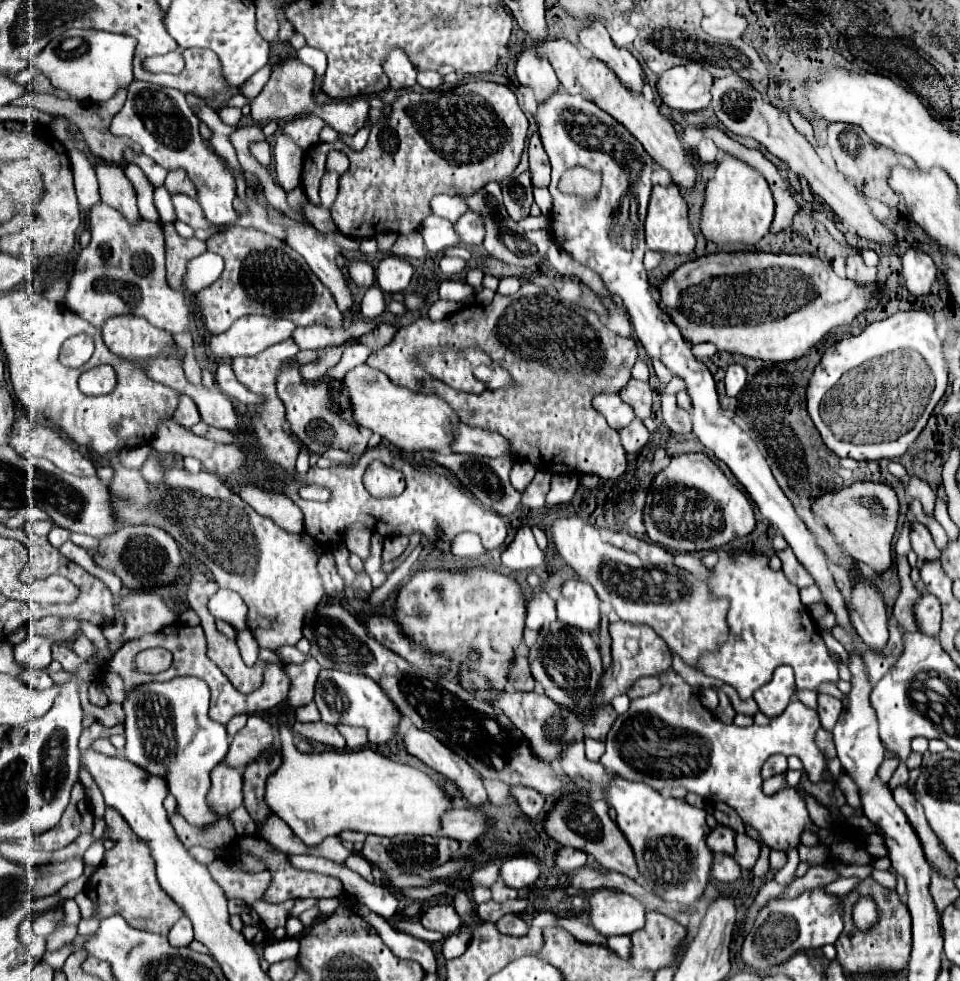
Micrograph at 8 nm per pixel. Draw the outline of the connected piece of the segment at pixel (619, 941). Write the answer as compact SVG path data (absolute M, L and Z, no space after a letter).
M613 935L607 939L609 949L613 949L623 959L629 958L631 939L628 935Z

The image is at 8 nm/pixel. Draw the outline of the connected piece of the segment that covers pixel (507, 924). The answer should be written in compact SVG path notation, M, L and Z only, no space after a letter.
M503 915L499 921L496 922L497 929L502 934L509 934L516 937L527 935L529 927L523 919L515 919L515 915Z

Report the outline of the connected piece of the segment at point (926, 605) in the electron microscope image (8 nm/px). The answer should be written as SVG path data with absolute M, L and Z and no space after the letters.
M935 595L919 597L919 601L915 603L915 617L917 617L917 623L919 623L919 631L929 635L929 637L935 637L937 625L941 623L939 599L935 599Z

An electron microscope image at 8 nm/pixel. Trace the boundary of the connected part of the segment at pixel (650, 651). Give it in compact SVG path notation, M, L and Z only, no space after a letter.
M615 621L609 623L609 633L613 639L613 665L605 669L601 677L601 689L597 691L599 703L609 703L613 697L627 693L627 689L639 679L639 677L649 677L649 675L659 675L671 667L671 653L669 647L659 635L647 627L647 625L631 625L627 621Z

